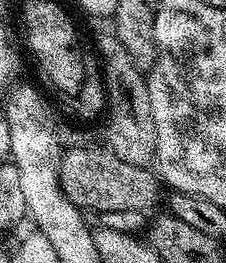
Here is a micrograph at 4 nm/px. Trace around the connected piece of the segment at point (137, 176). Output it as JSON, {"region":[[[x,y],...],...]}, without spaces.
{"region":[[[108,147],[101,148],[69,148],[61,153],[61,188],[70,202],[79,209],[102,214],[111,211],[139,211],[144,213],[148,204],[157,200],[157,184],[159,180],[148,167],[140,168],[131,162],[123,162]]]}

